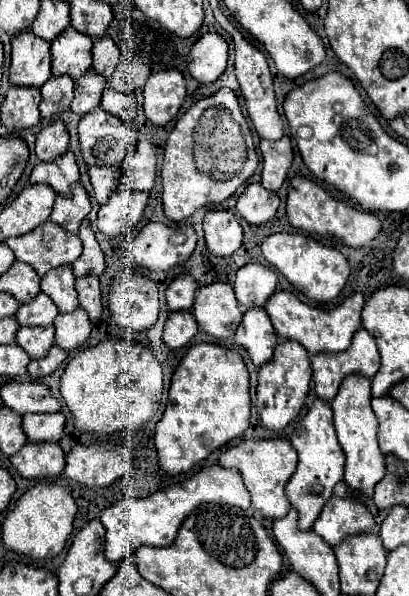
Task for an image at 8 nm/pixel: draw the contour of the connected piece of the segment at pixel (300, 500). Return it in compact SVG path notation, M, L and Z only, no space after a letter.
M316 400L306 418L300 422L298 432L290 438L290 442L298 452L298 468L286 484L286 496L290 506L298 512L298 528L306 532L320 516L324 504L332 498L332 488L342 480L344 474L344 452L334 432L330 404Z

